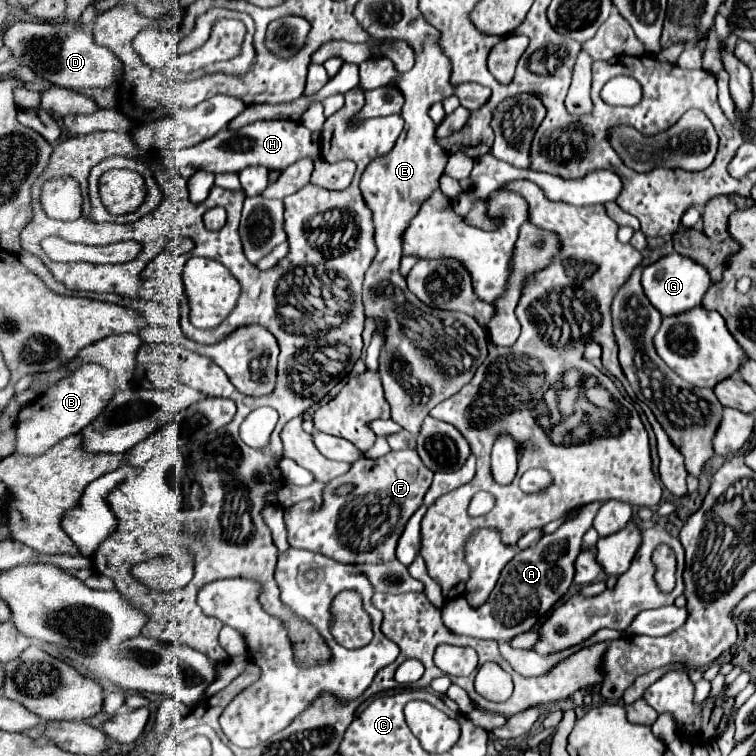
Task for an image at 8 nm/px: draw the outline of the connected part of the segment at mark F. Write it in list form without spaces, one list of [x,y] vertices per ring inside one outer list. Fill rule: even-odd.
[[[416,450],[388,452],[378,460],[360,458],[352,464],[350,472],[332,480],[324,490],[320,510],[314,510],[312,500],[298,502],[284,512],[288,528],[288,542],[294,548],[320,552],[342,564],[380,564],[396,560],[394,546],[406,520],[422,506],[424,494],[432,484],[434,472],[424,466]],[[352,484],[354,490],[346,496],[336,496],[336,488]]]

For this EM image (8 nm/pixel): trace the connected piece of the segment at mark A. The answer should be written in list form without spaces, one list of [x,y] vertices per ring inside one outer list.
[[[604,502],[586,504],[574,518],[568,518],[554,534],[542,536],[534,546],[518,552],[504,566],[498,584],[484,606],[472,608],[464,596],[446,600],[442,608],[444,624],[456,634],[496,642],[510,642],[514,636],[532,630],[538,624],[540,616],[546,614],[560,598],[568,594],[574,576],[574,560],[582,550],[582,536],[592,526],[592,520],[602,504]]]

